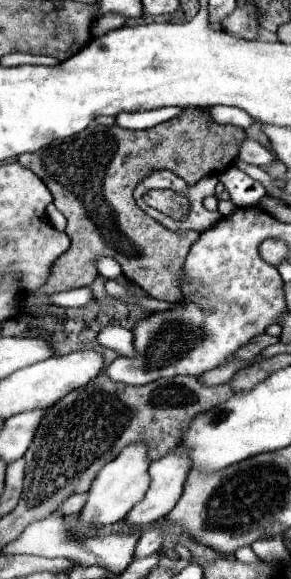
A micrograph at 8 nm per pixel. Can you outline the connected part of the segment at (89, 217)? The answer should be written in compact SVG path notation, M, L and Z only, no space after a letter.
M189 108L183 116L163 122L149 130L123 130L119 126L91 124L91 126L87 126L87 130L83 130L71 138L51 142L51 146L45 146L43 150L37 150L35 154L21 154L17 158L17 162L23 164L25 168L33 170L45 182L45 186L51 190L53 204L67 218L65 232L71 238L71 248L63 256L57 258L57 262L51 268L51 276L49 276L47 284L27 296L27 308L31 312L39 312L39 308L47 310L51 306L51 302L47 300L51 294L89 286L97 278L95 260L99 260L99 256L115 258L121 264L125 278L129 282L135 282L137 286L141 286L149 296L153 296L157 300L165 300L165 302L181 300L183 298L183 294L179 290L181 268L183 268L185 256L187 256L191 244L197 240L199 232L195 232L195 230L167 230L163 224L151 220L135 204L135 198L133 198L135 184L139 184L145 178L145 174L151 174L155 170L165 170L165 168L175 172L177 176L181 176L185 182L195 184L201 178L209 176L211 172L213 174L225 172L233 164L235 156L239 154L239 146L245 140L247 140L245 130L235 128L235 126L219 126L219 124L211 122L203 110Z

